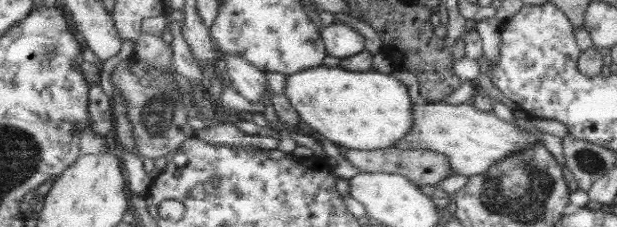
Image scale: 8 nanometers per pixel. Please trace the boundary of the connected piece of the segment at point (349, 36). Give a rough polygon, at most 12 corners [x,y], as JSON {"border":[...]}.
{"border":[[334,22],[322,28],[329,55],[341,60],[366,51],[364,35]]}

